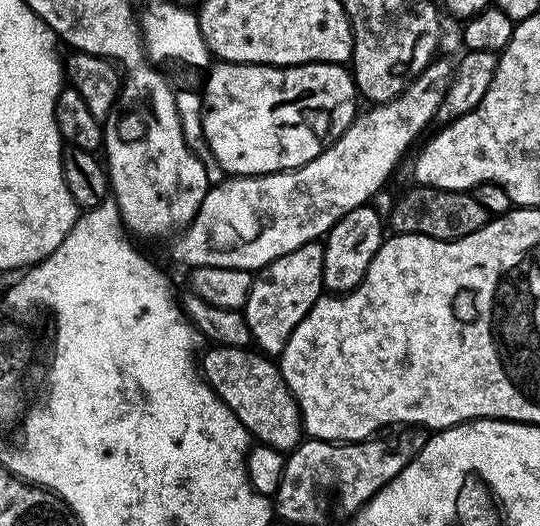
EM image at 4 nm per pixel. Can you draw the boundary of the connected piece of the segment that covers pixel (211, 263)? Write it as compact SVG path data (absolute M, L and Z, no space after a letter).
M442 58L434 59L433 63L428 64L395 99L389 100L386 104L373 104L369 106L366 112L364 109L360 114L354 116L343 135L333 141L328 148L324 148L314 160L307 162L303 167L290 168L288 172L272 172L266 176L235 176L225 178L225 181L222 179L220 182L214 183L212 187L210 187L209 193L203 198L201 209L197 212L196 218L190 220L188 226L176 237L176 240L178 240L177 245L173 248L174 254L177 255L183 263L187 264L186 266L190 269L197 267L229 267L238 268L239 270L253 274L262 268L266 268L271 262L275 262L275 258L283 258L283 254L291 254L291 250L299 250L299 246L312 244L328 236L329 231L335 226L335 222L339 222L339 218L343 218L343 214L355 210L361 204L369 204L370 201L372 201L372 196L384 186L385 179L392 174L393 167L400 162L401 155L403 155L409 147L411 147L410 149L414 147L413 139L415 139L429 123L434 123L439 106L445 97L445 92L449 88L449 83L453 80L454 65L452 63L448 64L447 61L441 59Z

